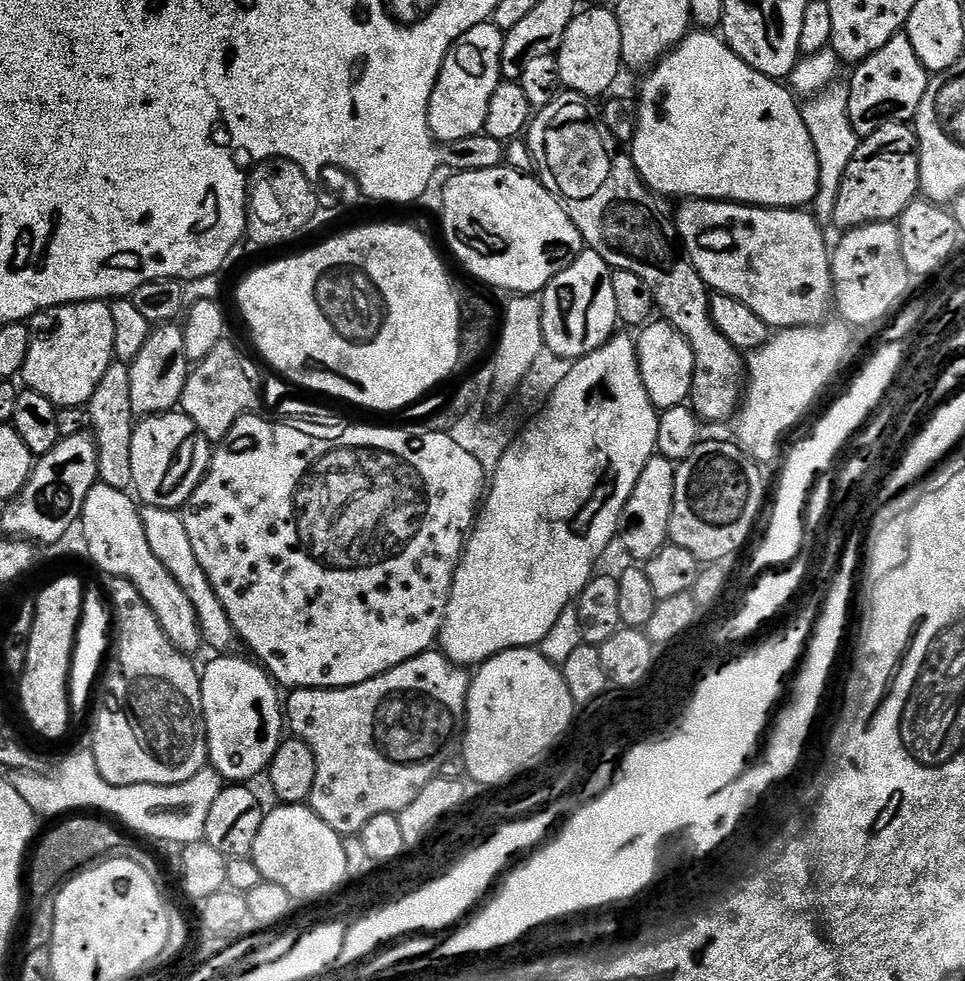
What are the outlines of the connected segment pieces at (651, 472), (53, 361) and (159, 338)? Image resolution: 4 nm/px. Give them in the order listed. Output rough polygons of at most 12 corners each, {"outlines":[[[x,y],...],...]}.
{"outlines":[[[646,462],[619,543],[646,562],[669,543],[676,464]],[[102,300],[32,317],[22,373],[57,409],[84,408],[114,364]],[[153,327],[127,369],[133,417],[182,398],[190,361],[183,327]]]}

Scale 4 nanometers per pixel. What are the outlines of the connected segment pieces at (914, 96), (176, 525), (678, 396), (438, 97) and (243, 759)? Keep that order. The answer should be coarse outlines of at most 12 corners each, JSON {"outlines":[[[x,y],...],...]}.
{"outlines":[[[910,38],[855,65],[849,120],[860,138],[916,119],[930,74]],[[145,505],[146,540],[194,602],[207,647],[238,637],[183,517]],[[663,318],[639,329],[640,373],[658,410],[683,405],[696,373]],[[466,30],[430,94],[433,140],[483,133],[504,31]],[[255,659],[200,672],[208,758],[263,777],[286,736],[282,692]]]}

